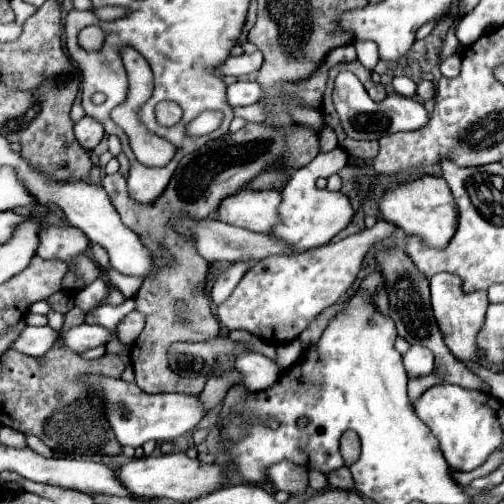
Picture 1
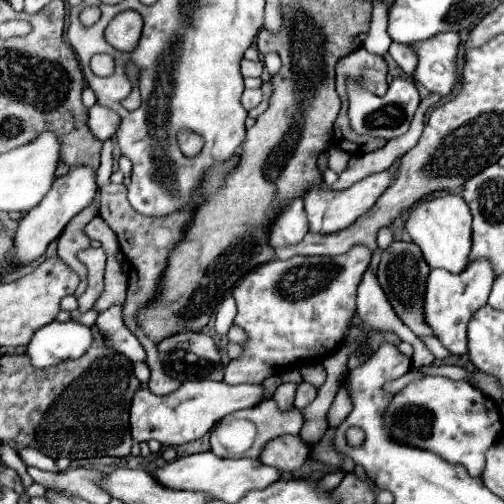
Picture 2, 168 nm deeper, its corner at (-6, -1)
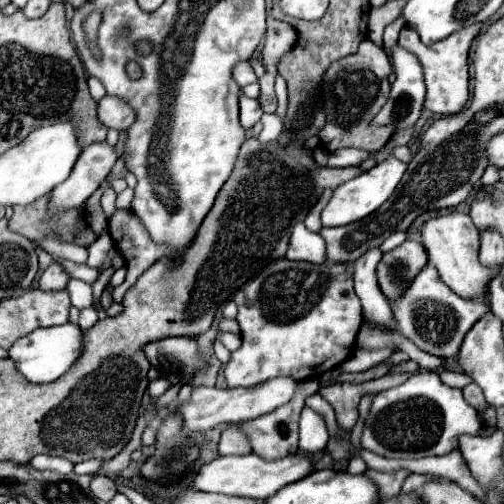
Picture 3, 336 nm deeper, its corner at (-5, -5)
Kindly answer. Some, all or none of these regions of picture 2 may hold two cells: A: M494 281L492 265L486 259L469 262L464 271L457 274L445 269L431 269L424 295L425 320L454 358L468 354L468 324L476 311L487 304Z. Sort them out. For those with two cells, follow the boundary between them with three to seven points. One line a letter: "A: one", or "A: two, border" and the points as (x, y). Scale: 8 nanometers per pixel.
A: one

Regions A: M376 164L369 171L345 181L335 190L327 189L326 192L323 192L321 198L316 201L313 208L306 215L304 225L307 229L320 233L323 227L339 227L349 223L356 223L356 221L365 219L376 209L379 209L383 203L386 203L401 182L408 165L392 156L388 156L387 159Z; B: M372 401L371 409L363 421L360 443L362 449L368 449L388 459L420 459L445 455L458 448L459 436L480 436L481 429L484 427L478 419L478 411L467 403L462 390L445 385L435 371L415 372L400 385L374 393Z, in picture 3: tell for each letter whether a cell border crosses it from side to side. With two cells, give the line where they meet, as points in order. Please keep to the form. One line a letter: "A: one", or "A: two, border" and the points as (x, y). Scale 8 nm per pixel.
A: two, border (333, 190), (320, 214), (320, 221), (323, 226)
B: one

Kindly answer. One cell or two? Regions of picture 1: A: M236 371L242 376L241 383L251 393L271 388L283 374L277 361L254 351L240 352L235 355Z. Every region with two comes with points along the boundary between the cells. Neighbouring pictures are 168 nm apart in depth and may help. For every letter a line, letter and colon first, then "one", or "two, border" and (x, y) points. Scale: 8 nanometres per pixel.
A: one

